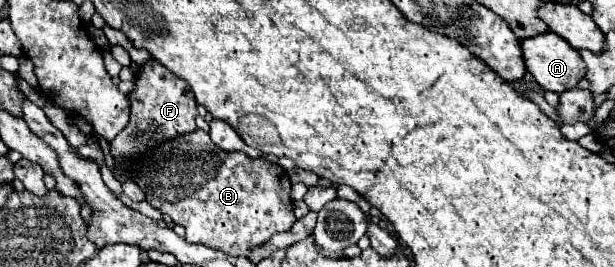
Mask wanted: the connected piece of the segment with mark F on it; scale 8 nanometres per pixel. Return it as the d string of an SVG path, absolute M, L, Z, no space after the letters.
M161 63L145 65L139 71L135 79L135 89L129 93L129 103L131 103L131 119L127 127L113 141L109 141L111 157L115 161L115 177L121 183L133 181L133 173L127 167L139 161L141 157L139 153L143 153L143 149L139 147L157 147L165 141L171 141L197 129L195 127L197 103L191 89Z

